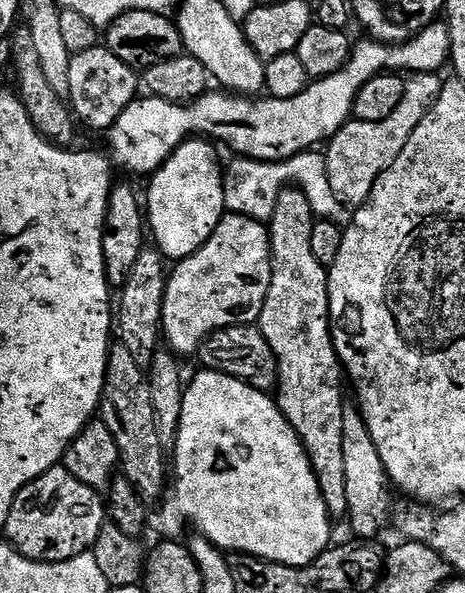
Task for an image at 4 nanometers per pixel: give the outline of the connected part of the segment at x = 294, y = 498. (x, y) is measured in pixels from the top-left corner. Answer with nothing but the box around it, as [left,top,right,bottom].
[156,369,334,567]

